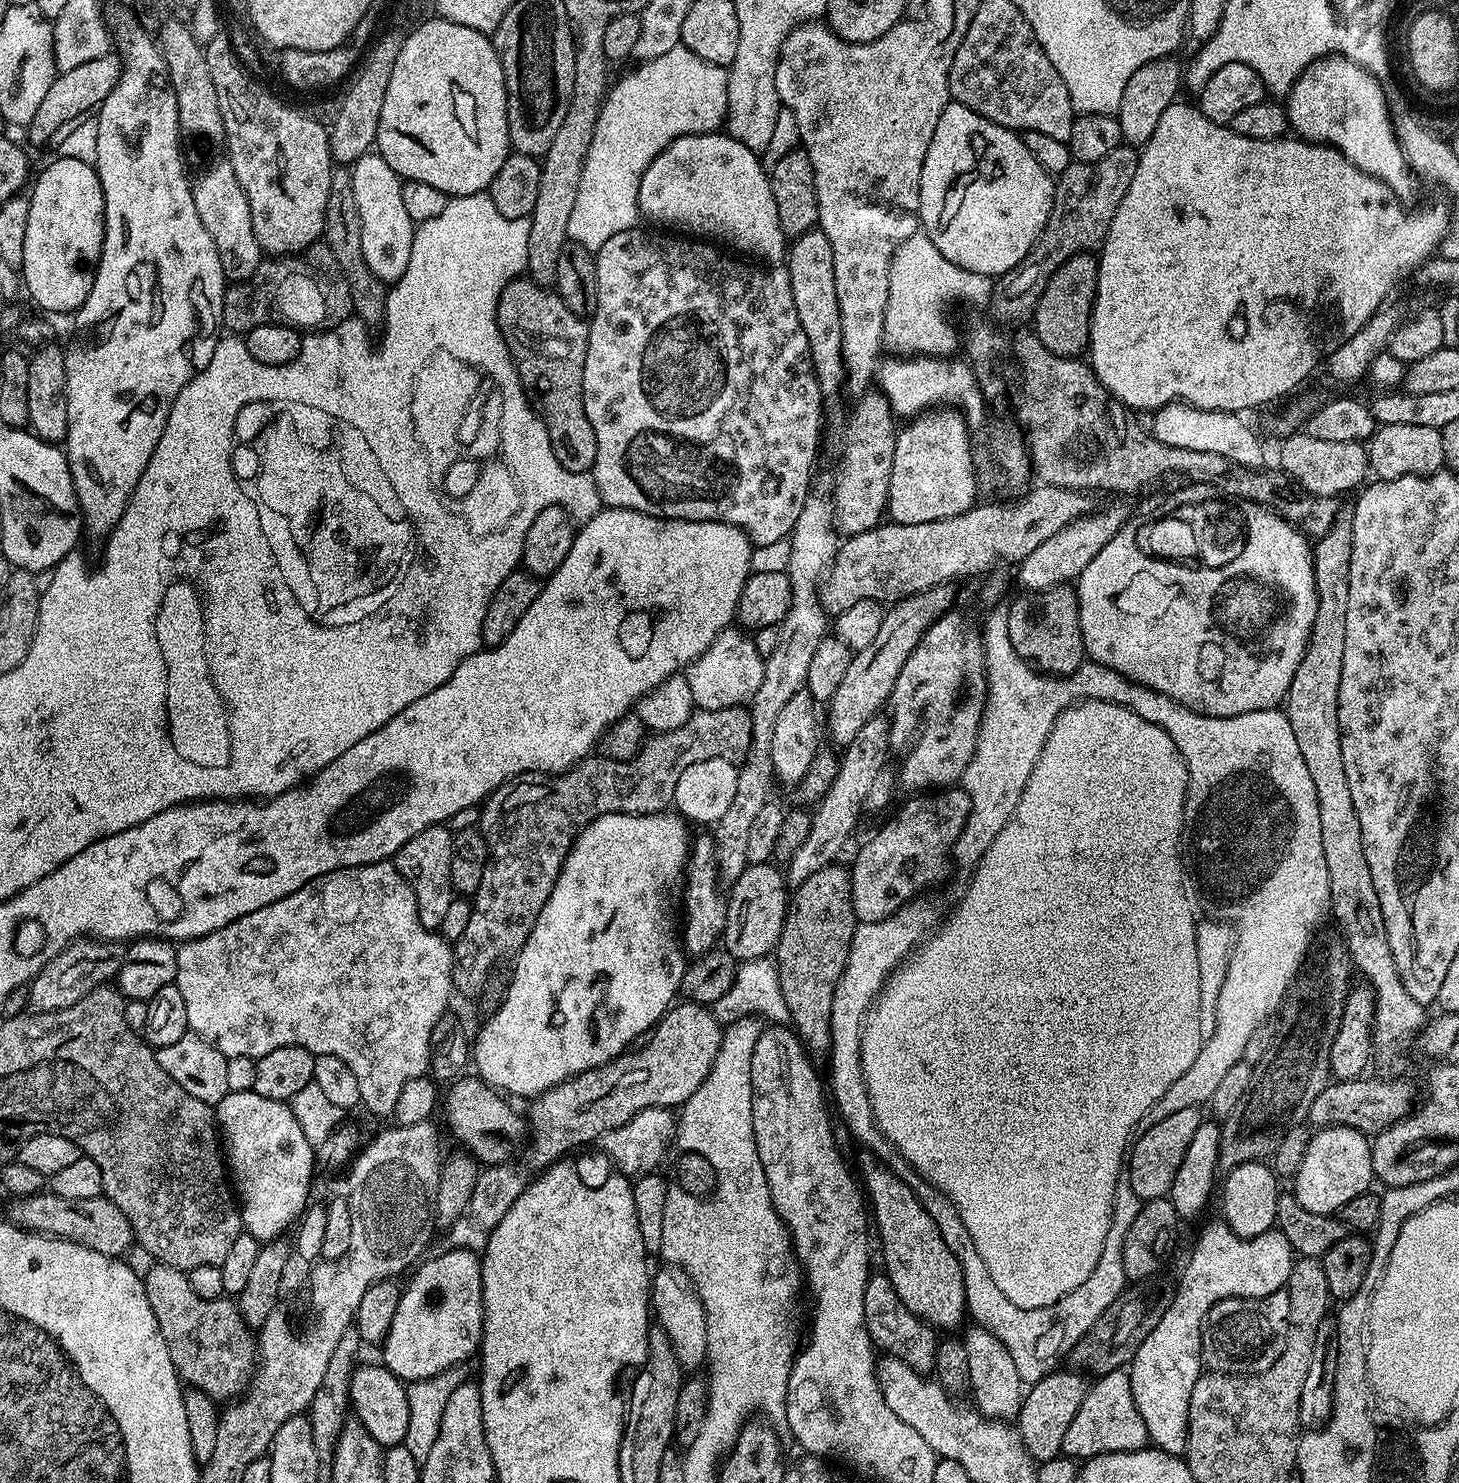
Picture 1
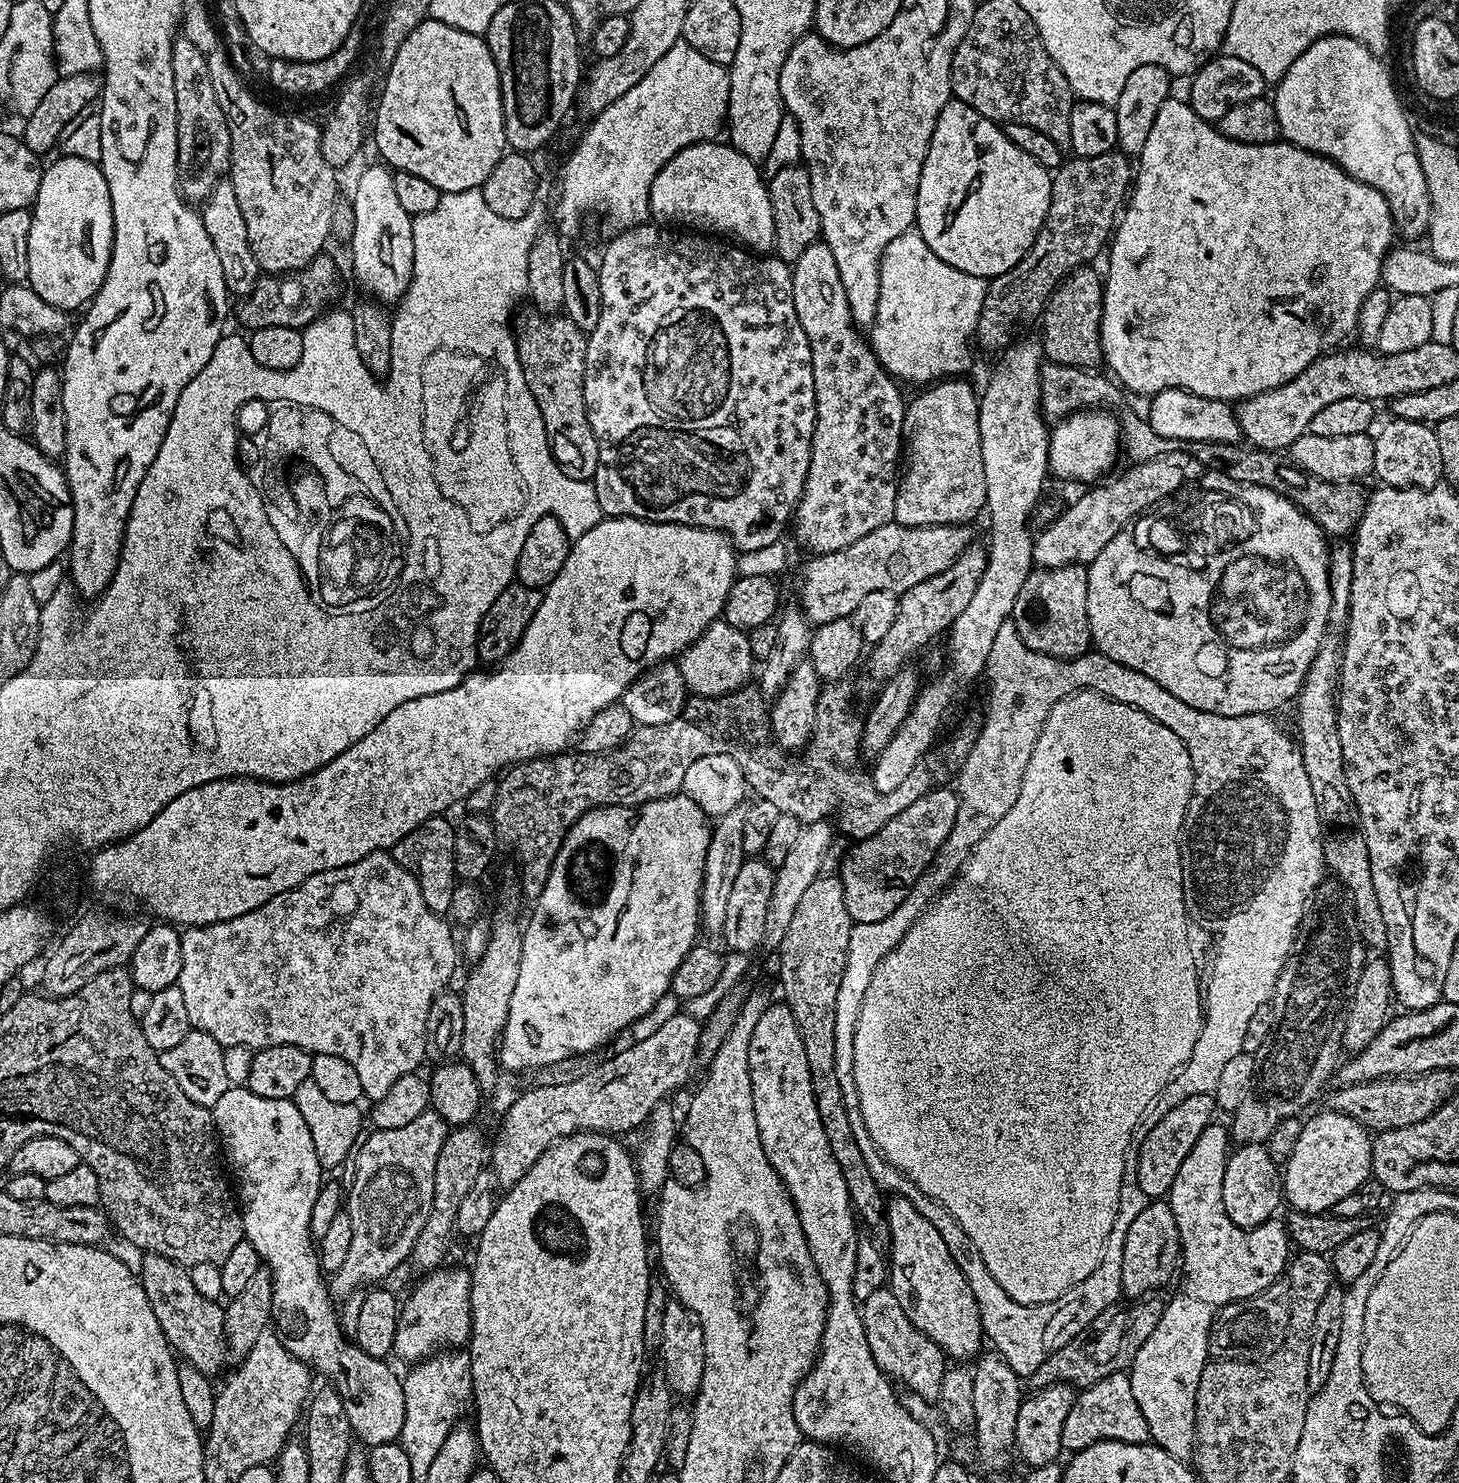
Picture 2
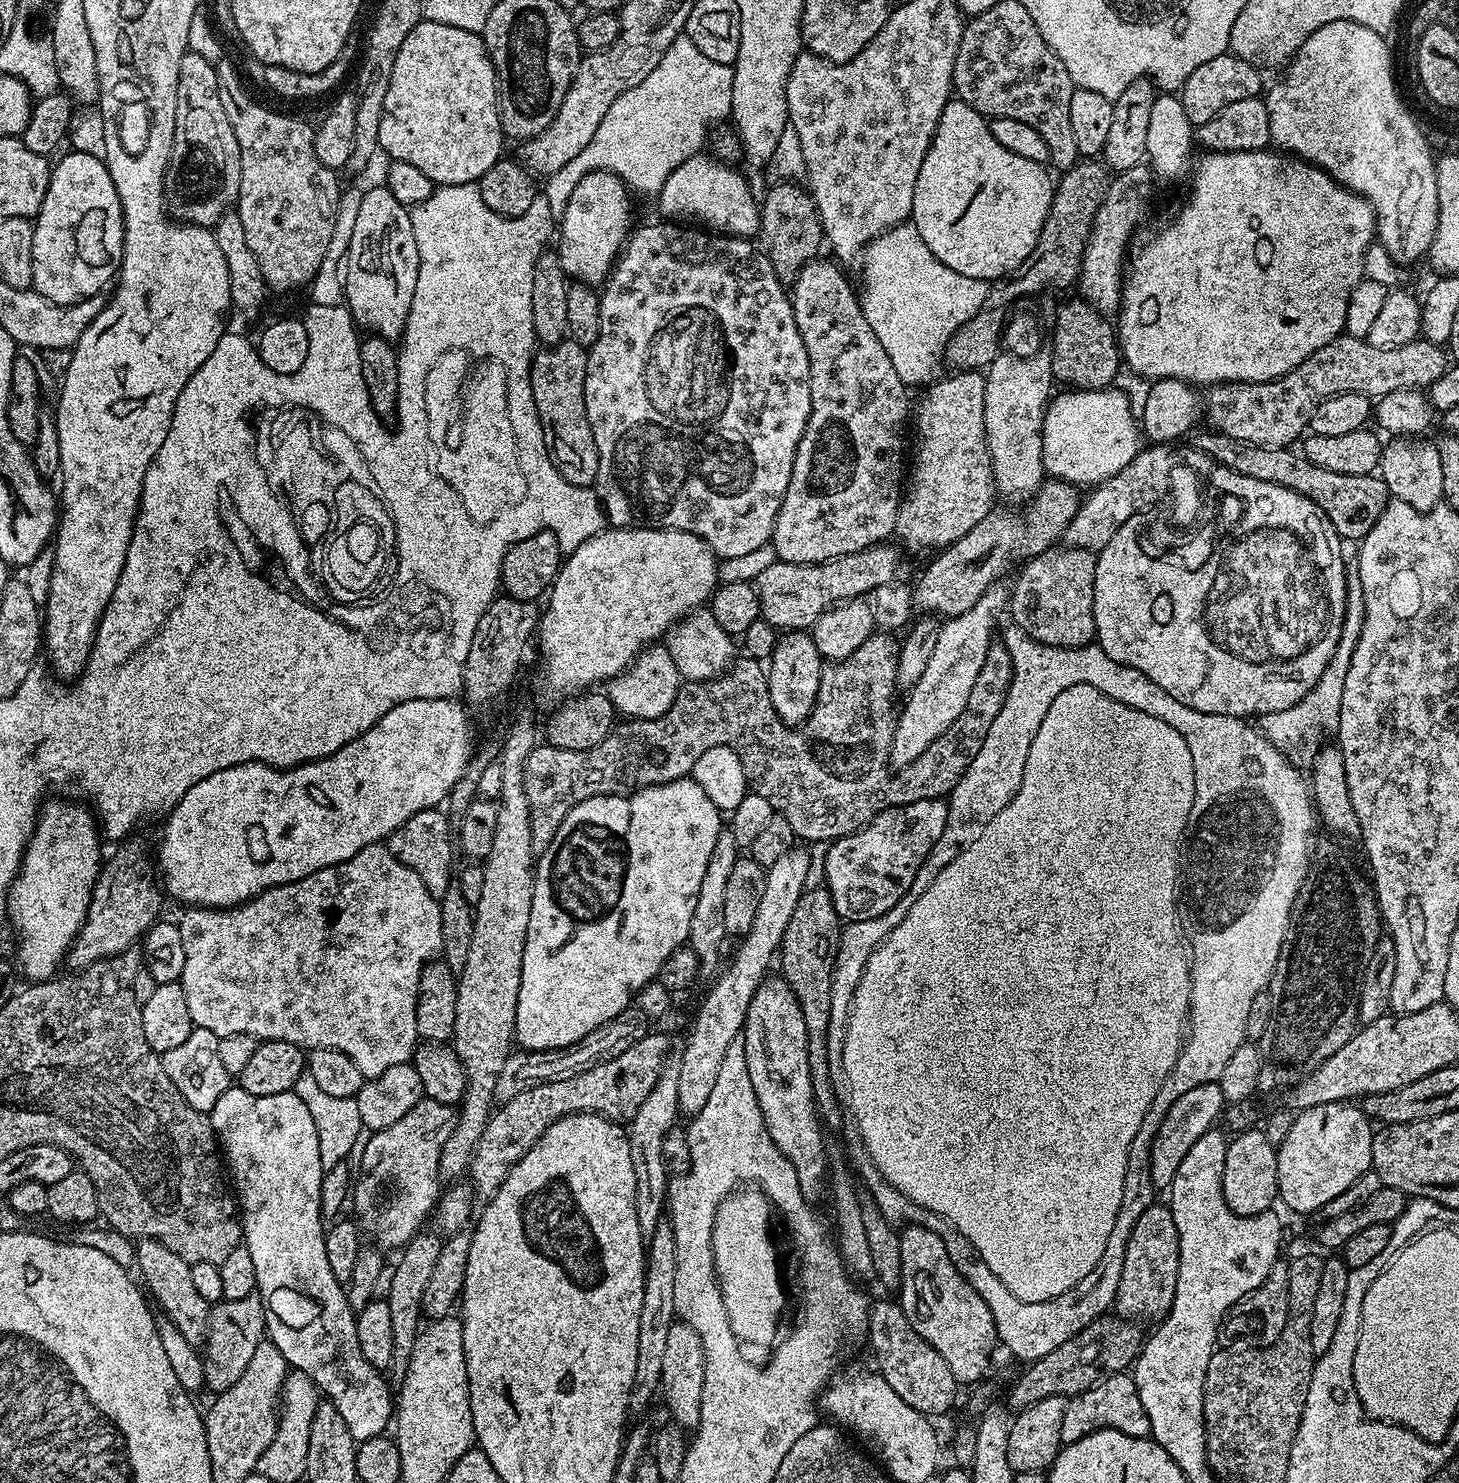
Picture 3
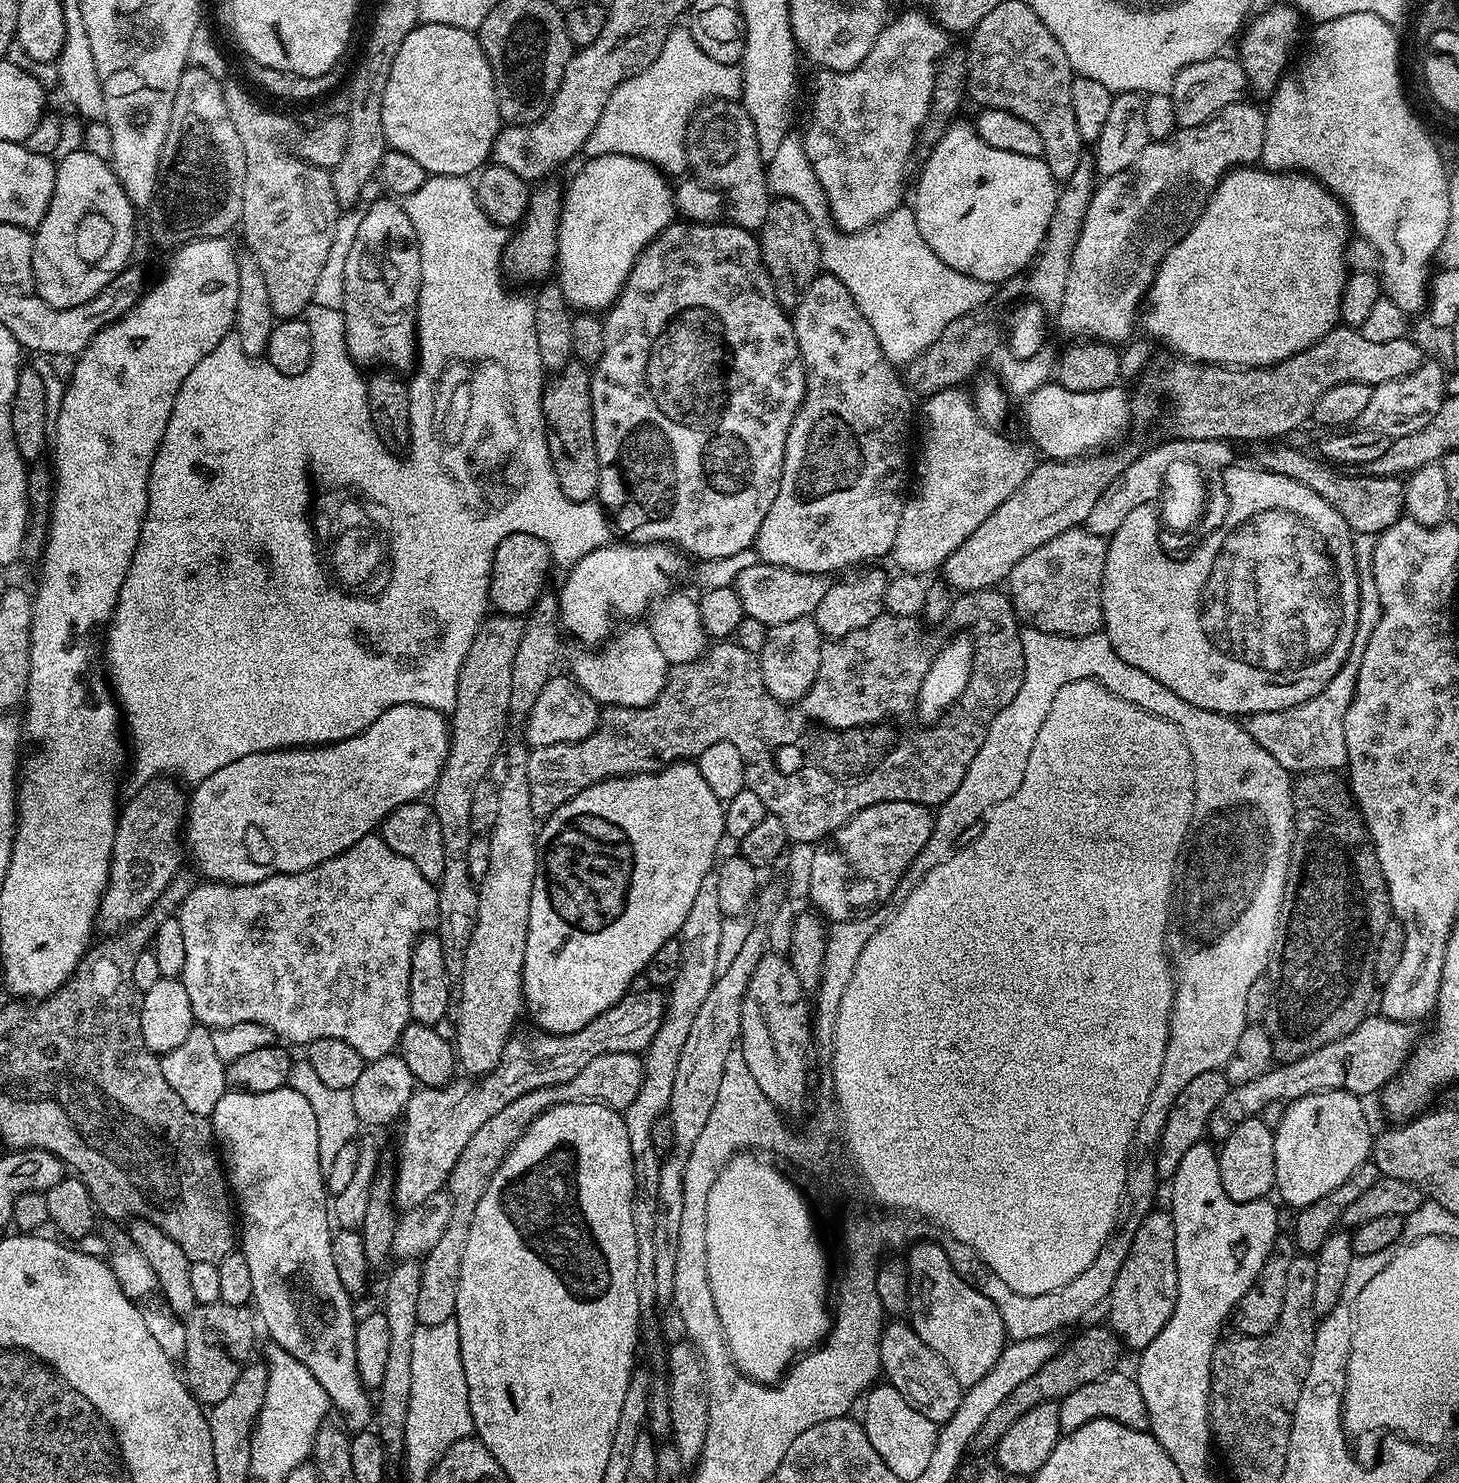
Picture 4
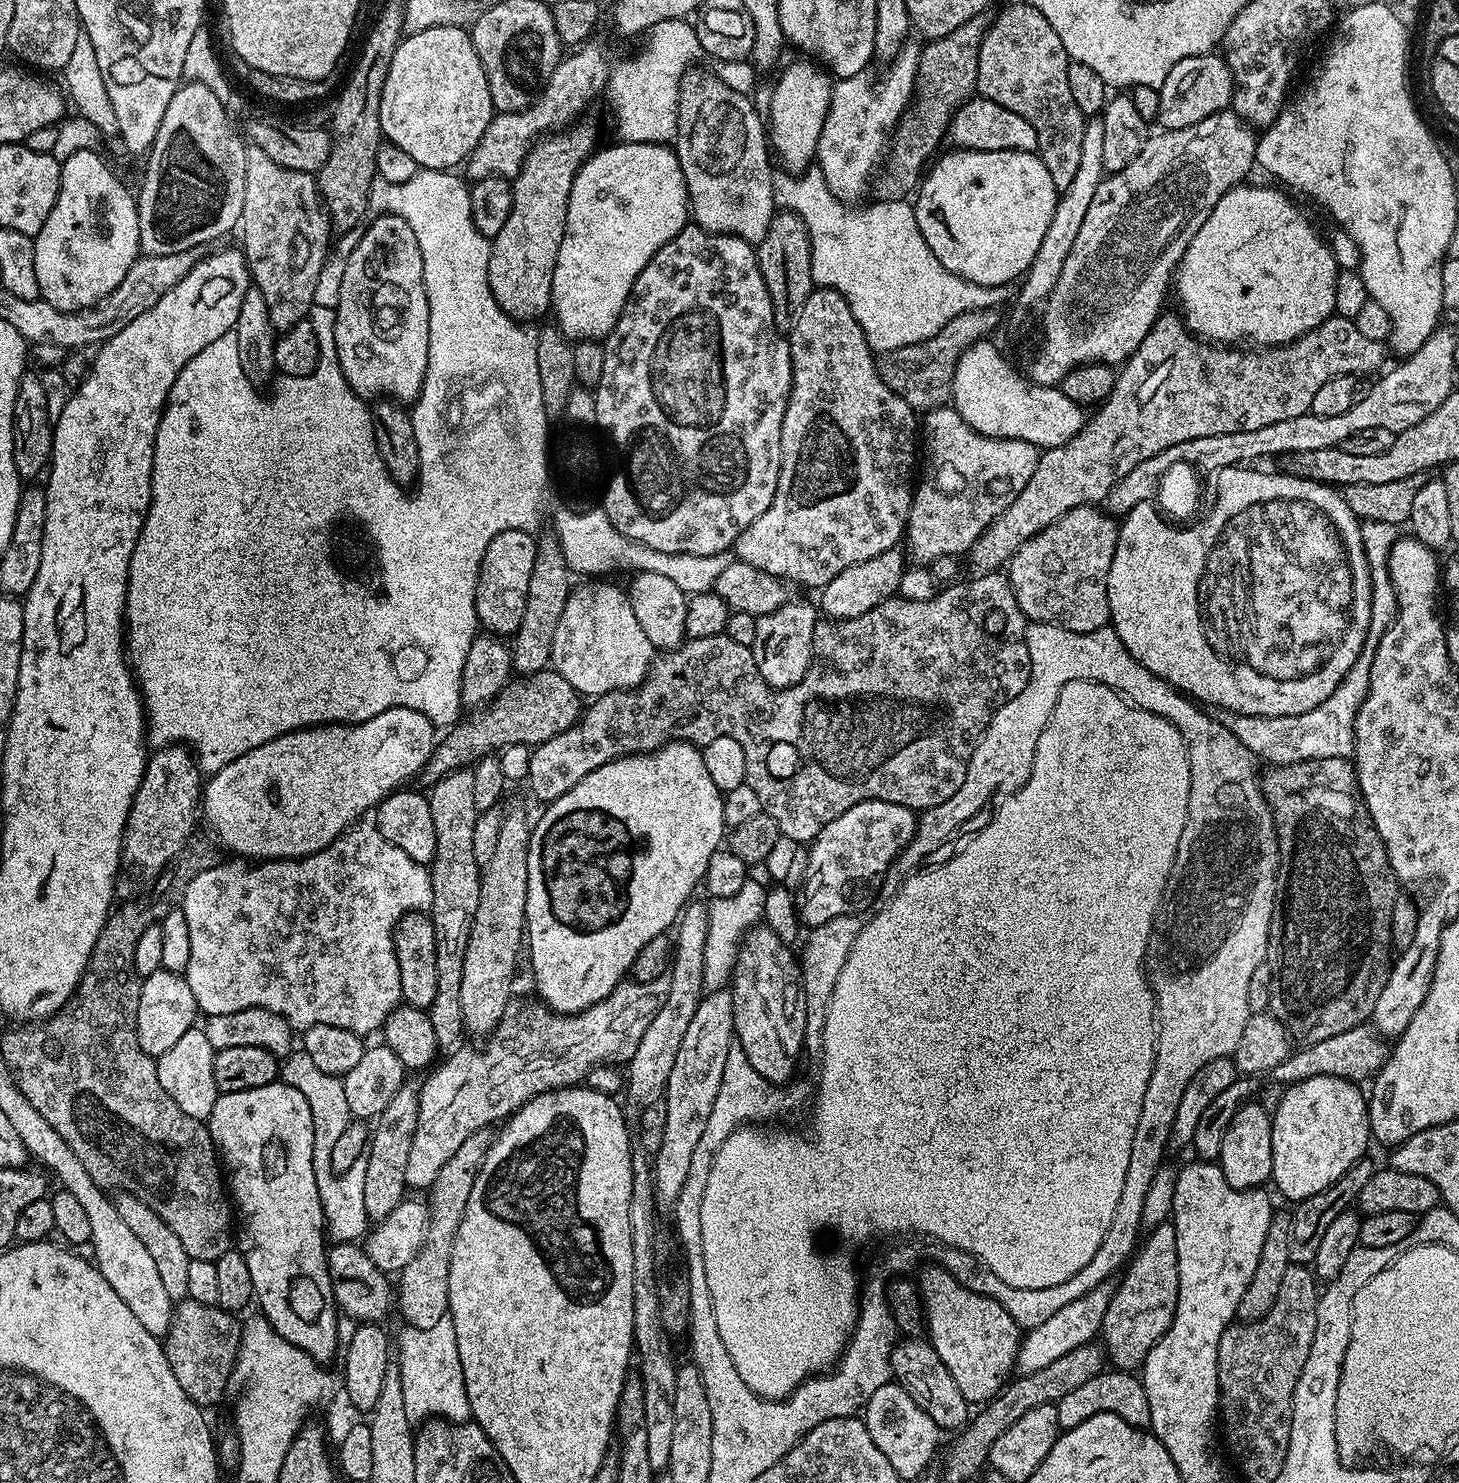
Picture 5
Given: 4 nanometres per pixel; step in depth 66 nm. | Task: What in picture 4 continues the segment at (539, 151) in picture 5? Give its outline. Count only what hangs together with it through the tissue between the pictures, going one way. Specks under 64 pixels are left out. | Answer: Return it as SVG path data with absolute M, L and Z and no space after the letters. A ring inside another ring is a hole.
M548 182L531 189L528 197L528 213L519 227L509 235L508 245L504 248L504 257L500 260L500 267L509 281L544 282L553 275L556 266L557 238L560 231L562 192L559 187L556 189L554 185L546 183Z

